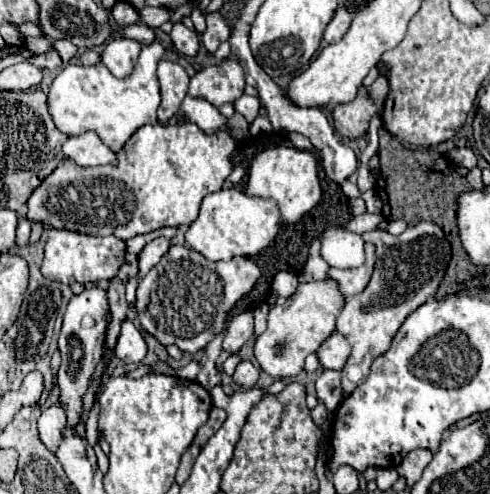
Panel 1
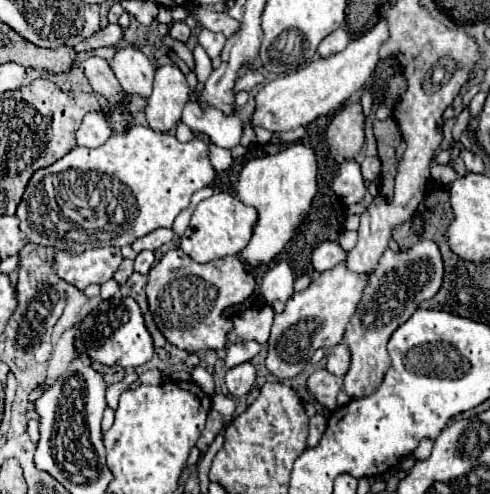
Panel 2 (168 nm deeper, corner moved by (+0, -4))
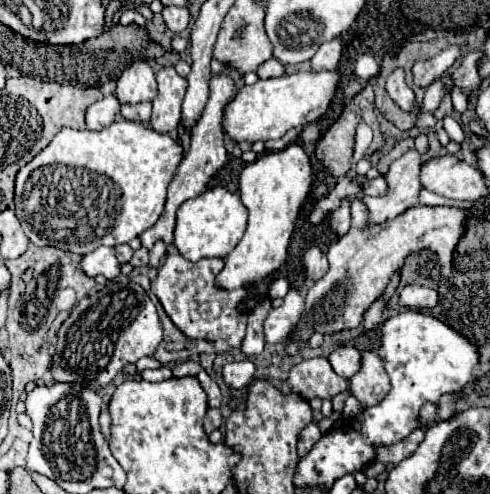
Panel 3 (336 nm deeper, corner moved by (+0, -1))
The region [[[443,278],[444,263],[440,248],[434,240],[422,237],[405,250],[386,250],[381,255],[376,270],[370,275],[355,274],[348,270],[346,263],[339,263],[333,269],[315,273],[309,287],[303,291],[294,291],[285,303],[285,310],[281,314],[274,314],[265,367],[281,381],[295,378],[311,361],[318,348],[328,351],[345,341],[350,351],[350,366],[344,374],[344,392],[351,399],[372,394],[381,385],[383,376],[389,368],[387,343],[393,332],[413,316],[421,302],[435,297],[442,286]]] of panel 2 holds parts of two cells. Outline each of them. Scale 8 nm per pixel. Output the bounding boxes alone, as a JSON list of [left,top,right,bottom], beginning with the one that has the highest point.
[[344,238,444,399],[265,263,368,380]]

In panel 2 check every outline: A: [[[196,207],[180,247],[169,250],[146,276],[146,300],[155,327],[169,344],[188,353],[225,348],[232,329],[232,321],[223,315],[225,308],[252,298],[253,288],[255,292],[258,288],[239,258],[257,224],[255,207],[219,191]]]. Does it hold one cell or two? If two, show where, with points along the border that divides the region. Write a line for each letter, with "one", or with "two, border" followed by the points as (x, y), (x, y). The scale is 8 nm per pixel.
A: two, border (179, 247), (198, 262), (206, 262), (227, 255), (238, 256)

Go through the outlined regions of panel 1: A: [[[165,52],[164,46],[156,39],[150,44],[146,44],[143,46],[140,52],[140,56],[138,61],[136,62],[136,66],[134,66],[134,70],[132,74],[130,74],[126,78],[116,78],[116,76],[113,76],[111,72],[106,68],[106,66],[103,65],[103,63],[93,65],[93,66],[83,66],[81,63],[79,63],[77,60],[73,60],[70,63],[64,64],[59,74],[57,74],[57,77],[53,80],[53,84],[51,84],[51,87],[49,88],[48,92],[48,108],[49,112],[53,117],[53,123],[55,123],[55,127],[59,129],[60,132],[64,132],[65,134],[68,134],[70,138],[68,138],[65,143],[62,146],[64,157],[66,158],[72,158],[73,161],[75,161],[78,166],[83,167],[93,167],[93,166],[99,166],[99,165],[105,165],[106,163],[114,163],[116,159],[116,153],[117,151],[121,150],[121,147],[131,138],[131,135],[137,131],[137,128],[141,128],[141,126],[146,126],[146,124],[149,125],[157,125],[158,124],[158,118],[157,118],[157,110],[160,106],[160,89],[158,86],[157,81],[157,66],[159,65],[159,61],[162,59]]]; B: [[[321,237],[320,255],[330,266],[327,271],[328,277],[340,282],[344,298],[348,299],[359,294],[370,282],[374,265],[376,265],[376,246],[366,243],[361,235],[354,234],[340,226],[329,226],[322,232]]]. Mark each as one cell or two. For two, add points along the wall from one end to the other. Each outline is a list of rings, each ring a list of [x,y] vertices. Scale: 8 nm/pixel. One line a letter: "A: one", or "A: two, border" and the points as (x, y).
A: two, border (70, 137), (87, 129), (93, 129), (100, 139), (115, 153)
B: two, border (365, 242), (363, 245), (364, 260), (359, 265), (351, 268), (330, 267)

